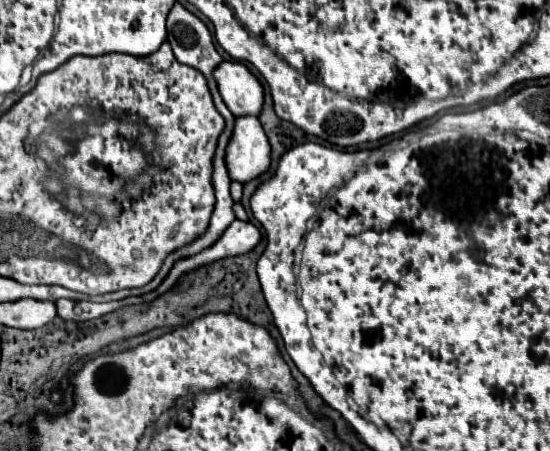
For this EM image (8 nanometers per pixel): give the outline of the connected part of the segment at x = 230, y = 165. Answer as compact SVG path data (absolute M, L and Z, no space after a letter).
M239 117L227 145L227 169L233 181L247 183L271 165L271 145L257 117Z

